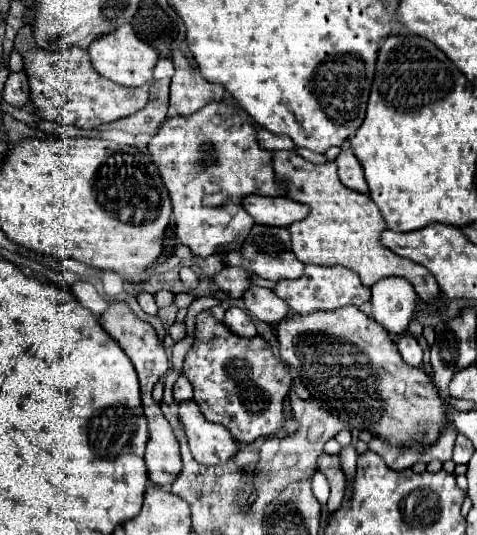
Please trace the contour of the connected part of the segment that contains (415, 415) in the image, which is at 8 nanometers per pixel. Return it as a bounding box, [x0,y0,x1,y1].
[273,307,447,445]

